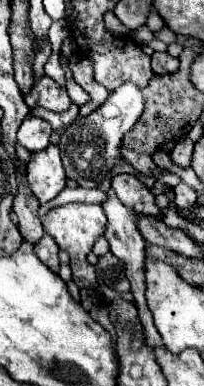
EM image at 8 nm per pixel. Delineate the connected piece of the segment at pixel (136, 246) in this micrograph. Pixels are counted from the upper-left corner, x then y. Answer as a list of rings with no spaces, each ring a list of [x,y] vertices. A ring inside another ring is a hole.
[[[114,189],[106,191],[106,201],[102,203],[102,209],[104,209],[106,217],[108,217],[108,225],[106,225],[106,233],[104,235],[106,235],[108,243],[110,243],[110,251],[118,259],[122,259],[122,263],[126,265],[126,277],[128,277],[128,281],[132,285],[132,295],[134,295],[134,303],[138,307],[138,317],[140,317],[140,323],[142,323],[144,333],[146,333],[146,347],[150,347],[152,351],[154,349],[162,349],[164,343],[162,343],[162,337],[158,335],[158,331],[154,327],[150,309],[146,305],[146,295],[144,295],[146,293],[146,281],[144,281],[144,259],[146,259],[144,247],[146,247],[146,241],[144,241],[144,237],[142,237],[142,233],[140,233],[140,229],[136,225],[138,223],[138,215],[132,209],[128,209],[126,205],[122,205],[122,201],[118,199]]]

